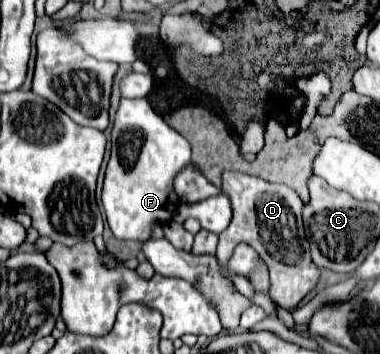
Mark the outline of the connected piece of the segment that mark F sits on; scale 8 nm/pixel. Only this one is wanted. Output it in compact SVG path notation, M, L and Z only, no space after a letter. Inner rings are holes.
M121 99L111 129L111 159L105 171L103 183L103 207L109 227L117 239L147 241L151 237L153 223L165 223L173 217L179 197L173 191L173 177L191 161L189 141L171 129L149 105L147 99Z

